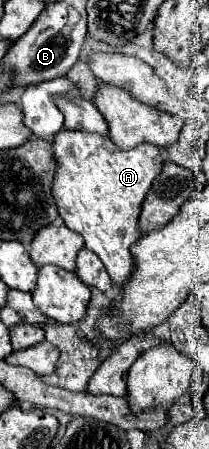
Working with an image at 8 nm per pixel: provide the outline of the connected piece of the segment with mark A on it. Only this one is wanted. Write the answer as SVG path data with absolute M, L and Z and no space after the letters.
M61 129L53 137L51 153L57 167L51 189L59 215L69 229L83 235L85 247L103 261L113 285L121 287L133 273L129 247L141 237L137 231L141 203L151 187L151 181L163 169L159 149L145 143L121 151L109 137L79 129Z

